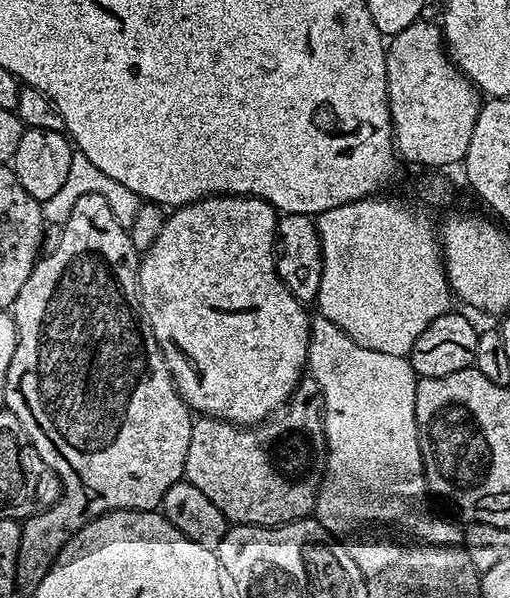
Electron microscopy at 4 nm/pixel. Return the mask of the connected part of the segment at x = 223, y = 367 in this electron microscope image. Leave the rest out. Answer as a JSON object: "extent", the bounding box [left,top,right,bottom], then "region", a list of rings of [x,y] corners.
{"extent":[138,194,311,426],"region":[[[219,194],[213,198],[201,198],[199,202],[189,202],[187,206],[177,207],[174,214],[158,230],[154,243],[141,255],[138,263],[138,291],[142,301],[142,310],[146,313],[148,324],[164,352],[168,372],[172,376],[178,394],[195,415],[218,418],[222,422],[233,422],[236,426],[254,426],[257,422],[275,414],[294,394],[294,389],[304,377],[308,363],[308,344],[310,343],[311,315],[306,314],[307,307],[298,301],[292,292],[280,280],[274,263],[274,244],[279,211],[269,206],[262,198],[248,198],[241,194]]]}

